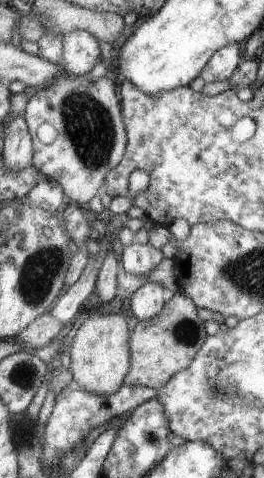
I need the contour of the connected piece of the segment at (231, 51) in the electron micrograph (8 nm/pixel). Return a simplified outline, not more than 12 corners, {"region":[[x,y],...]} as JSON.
{"region":[[238,42],[216,49],[202,67],[205,83],[226,80],[242,61]]}

